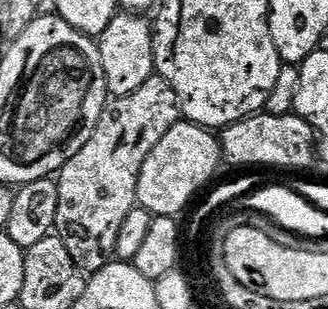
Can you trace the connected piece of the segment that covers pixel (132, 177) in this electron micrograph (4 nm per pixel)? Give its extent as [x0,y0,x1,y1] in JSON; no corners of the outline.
[54,77,180,272]

